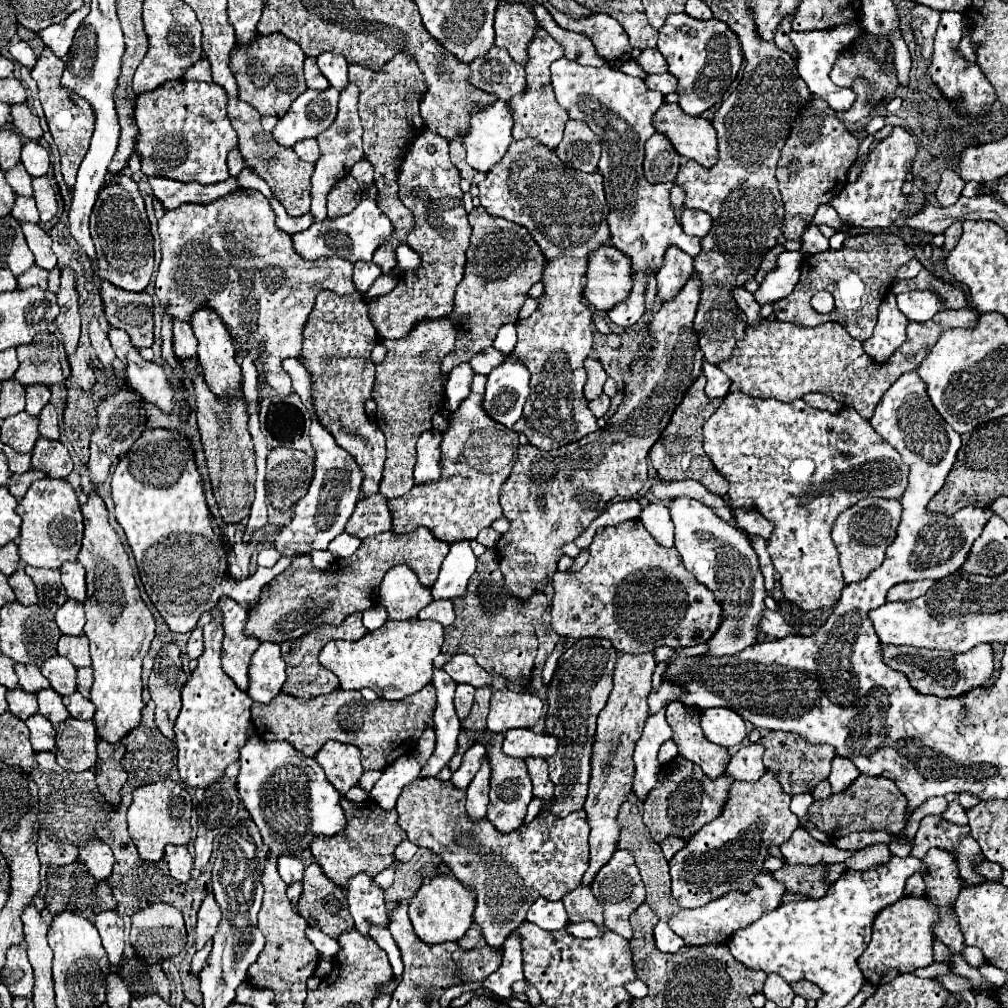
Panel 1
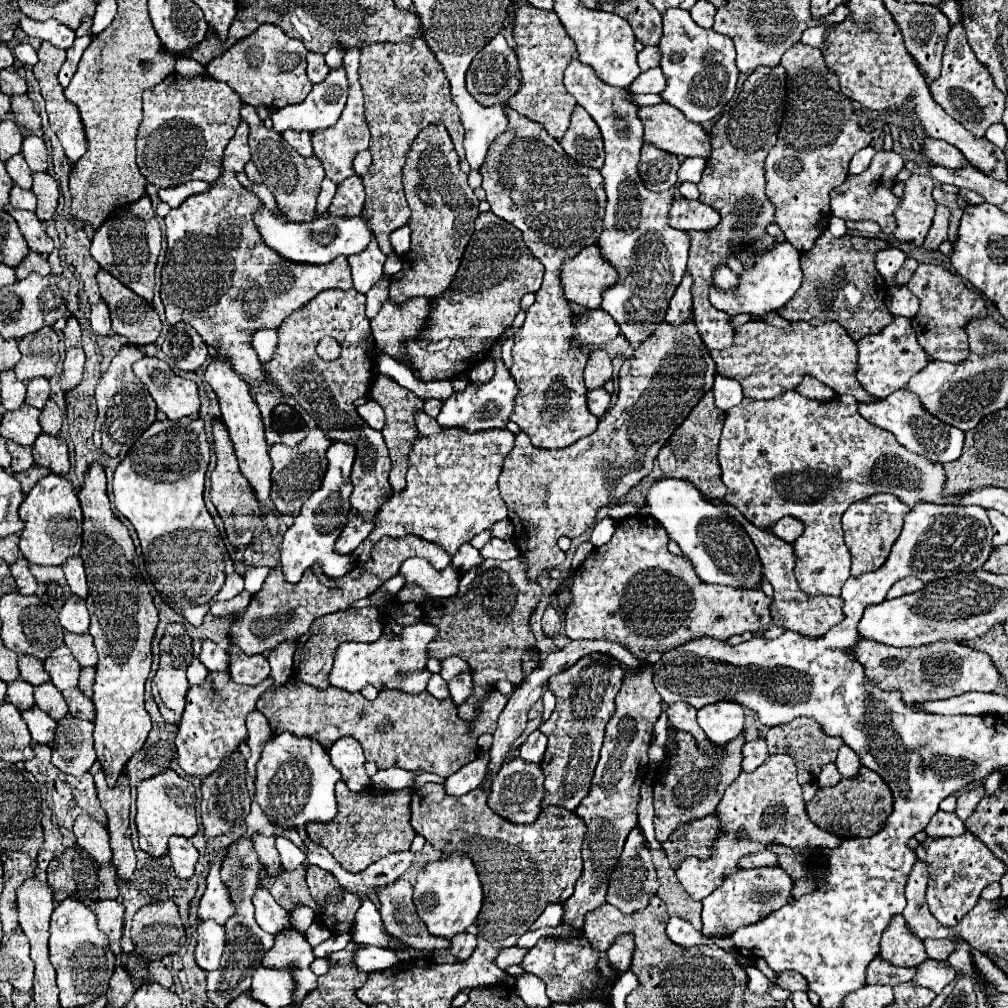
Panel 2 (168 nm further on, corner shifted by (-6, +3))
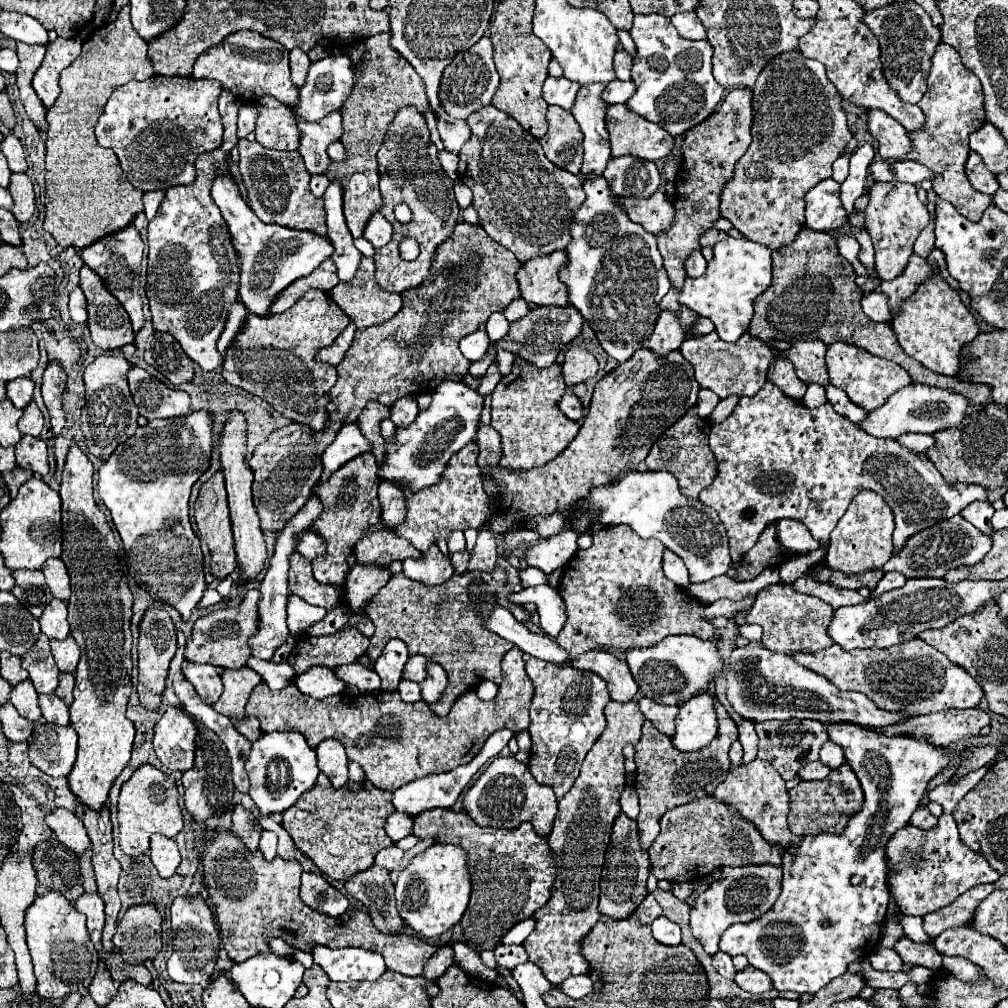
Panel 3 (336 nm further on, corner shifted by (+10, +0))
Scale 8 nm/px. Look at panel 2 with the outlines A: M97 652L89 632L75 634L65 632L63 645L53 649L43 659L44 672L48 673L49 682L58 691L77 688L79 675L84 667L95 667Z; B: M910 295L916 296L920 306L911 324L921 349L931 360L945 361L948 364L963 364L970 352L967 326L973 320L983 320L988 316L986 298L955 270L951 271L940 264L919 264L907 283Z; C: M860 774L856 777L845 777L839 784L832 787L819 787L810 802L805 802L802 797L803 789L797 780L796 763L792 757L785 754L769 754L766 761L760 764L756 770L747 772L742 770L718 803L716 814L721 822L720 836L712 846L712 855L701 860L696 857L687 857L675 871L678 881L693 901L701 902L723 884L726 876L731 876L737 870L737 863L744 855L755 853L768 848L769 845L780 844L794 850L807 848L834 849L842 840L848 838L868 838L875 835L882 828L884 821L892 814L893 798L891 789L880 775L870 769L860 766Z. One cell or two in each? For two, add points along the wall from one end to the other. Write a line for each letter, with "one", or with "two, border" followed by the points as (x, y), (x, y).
A: two, border (63, 644), (73, 656), (82, 668)
B: one
C: two, border (805, 802), (804, 810), (815, 824), (825, 830), (834, 832), (843, 839)

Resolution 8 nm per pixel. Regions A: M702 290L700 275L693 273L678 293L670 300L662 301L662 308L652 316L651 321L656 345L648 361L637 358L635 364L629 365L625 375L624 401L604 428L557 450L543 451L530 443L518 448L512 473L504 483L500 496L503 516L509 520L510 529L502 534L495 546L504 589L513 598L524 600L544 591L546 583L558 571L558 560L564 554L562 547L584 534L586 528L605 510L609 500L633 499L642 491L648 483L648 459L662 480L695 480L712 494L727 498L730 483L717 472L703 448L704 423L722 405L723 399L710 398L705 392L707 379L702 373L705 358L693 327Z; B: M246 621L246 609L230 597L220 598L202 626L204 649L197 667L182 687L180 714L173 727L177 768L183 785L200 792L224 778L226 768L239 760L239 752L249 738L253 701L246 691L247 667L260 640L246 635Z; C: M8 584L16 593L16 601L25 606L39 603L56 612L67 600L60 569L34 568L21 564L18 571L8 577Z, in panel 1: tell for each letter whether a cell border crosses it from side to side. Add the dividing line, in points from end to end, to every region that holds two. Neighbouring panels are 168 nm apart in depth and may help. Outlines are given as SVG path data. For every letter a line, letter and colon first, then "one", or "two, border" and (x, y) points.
A: two, border (701, 372), (685, 390), (675, 406), (673, 414), (657, 440), (649, 449), (649, 458)
B: two, border (216, 607), (221, 614), (223, 626), (221, 669), (239, 688), (245, 690)
C: two, border (25, 565), (23, 571), (33, 581), (36, 597), (39, 602)

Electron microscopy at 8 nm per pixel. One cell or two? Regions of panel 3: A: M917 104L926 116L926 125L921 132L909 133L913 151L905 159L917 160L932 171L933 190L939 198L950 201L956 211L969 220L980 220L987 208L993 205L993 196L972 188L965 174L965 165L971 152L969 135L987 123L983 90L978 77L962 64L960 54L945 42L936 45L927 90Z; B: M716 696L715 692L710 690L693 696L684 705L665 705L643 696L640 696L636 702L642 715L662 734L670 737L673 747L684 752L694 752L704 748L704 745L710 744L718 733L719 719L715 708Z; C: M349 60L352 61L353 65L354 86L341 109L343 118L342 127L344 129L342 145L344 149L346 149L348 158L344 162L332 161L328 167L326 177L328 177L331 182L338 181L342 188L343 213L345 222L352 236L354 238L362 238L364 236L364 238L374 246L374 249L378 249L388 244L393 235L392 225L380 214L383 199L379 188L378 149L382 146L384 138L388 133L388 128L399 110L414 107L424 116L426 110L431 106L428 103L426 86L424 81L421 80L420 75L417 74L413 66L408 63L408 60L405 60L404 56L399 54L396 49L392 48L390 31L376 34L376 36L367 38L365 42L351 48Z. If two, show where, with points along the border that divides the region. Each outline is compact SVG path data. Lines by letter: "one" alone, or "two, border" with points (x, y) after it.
A: one
B: two, border (679, 705), (675, 715), (675, 731), (671, 739)
C: two, border (379, 211), (375, 211), (367, 220), (364, 225), (363, 235)

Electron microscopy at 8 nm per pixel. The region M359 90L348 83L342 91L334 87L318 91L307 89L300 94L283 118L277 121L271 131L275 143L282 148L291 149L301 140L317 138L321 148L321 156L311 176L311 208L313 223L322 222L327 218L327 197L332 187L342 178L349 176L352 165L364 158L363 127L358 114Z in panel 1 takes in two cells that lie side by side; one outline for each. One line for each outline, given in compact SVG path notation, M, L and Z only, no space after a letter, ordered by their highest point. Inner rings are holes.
M352 83L339 91L338 113L331 128L318 134L318 144L321 156L311 176L311 208L310 215L313 223L322 222L327 218L327 197L332 187L342 178L349 176L352 165L364 158L363 152L363 127L358 114L359 90Z
M334 87L318 91L307 89L300 94L271 131L275 143L291 149L301 140L317 138L331 128L338 113L339 91Z

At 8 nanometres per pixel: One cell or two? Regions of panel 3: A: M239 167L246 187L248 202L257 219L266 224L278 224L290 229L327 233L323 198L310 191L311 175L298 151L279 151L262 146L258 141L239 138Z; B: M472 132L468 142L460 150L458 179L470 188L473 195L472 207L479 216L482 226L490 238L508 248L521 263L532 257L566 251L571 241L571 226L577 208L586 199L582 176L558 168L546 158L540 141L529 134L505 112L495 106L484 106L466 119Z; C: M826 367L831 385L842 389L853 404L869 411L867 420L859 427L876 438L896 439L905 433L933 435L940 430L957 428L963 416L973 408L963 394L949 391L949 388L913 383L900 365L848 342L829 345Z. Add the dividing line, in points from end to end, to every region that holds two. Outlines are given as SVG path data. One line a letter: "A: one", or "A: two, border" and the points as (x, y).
A: one
B: one
C: two, border (911, 382), (894, 391), (877, 408), (869, 411)

